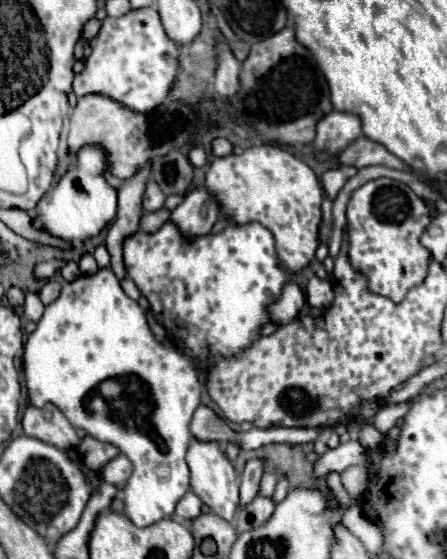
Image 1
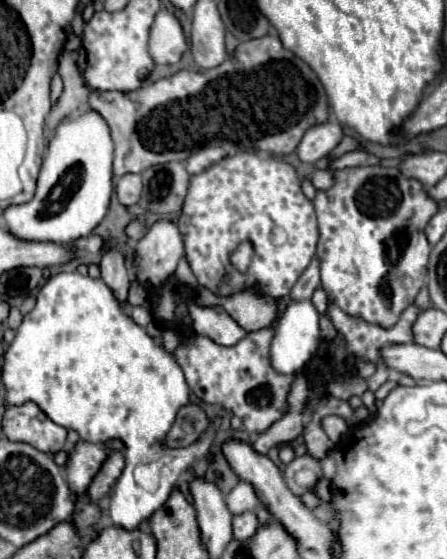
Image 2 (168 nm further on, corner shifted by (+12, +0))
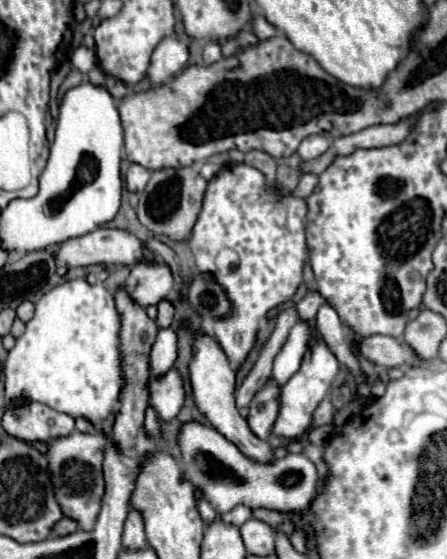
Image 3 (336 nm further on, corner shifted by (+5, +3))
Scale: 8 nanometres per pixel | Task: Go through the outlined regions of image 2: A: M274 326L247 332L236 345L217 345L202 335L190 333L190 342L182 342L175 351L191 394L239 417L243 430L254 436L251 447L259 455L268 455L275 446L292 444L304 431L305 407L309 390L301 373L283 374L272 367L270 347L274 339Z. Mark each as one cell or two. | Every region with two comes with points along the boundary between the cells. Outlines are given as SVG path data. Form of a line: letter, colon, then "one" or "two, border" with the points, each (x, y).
A: two, border (298, 373), (286, 397), (287, 411), (266, 430), (253, 435)

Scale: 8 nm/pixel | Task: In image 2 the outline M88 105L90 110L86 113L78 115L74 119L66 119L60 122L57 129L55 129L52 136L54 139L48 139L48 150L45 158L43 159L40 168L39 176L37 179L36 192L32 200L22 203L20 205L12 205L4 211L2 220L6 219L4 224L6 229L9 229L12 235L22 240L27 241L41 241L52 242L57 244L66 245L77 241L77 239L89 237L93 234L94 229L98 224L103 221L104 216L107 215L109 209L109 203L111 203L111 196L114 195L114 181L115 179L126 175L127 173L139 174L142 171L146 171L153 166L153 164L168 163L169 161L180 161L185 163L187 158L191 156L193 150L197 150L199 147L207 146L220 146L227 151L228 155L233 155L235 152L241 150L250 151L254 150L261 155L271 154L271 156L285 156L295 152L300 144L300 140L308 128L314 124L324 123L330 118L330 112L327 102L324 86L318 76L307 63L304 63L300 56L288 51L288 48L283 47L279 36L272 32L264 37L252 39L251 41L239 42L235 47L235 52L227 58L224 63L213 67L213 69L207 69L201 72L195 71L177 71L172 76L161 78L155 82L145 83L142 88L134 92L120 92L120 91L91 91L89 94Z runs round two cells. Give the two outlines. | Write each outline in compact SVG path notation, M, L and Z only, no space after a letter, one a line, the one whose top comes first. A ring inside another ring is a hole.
M272 32L251 41L239 42L235 52L224 63L201 72L177 71L172 76L145 83L134 92L91 91L90 110L102 116L114 144L114 179L127 173L139 174L153 164L180 161L185 163L199 147L220 146L233 155L241 150L254 150L261 155L285 156L295 152L308 128L330 118L324 86L300 56L283 47Z
M87 110L74 119L66 119L60 122L52 136L48 139L48 150L43 159L37 179L36 192L32 200L20 205L12 205L4 211L2 220L12 235L22 240L52 242L66 245L77 239L89 237L94 229L107 215L111 196L114 195L113 176L113 152L114 144L110 136L110 130L102 116L96 111Z

